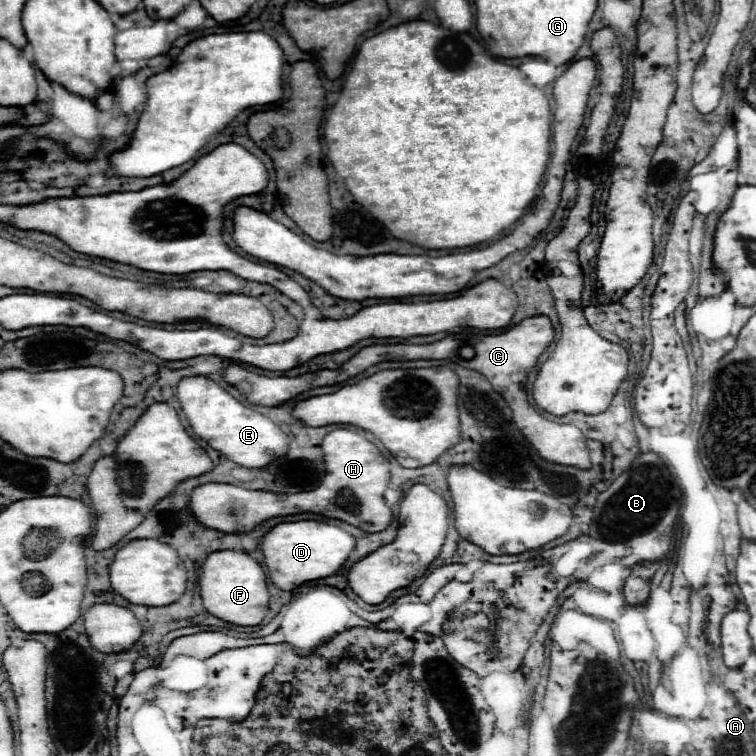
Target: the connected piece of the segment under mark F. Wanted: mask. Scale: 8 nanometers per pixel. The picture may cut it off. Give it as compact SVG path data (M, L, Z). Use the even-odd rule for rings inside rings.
M215 551L207 555L201 577L199 577L199 589L205 609L233 625L259 625L267 613L269 603L269 591L265 583L265 573L261 565L241 551Z

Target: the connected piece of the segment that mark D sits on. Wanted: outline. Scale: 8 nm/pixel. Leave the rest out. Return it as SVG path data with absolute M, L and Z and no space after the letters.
M311 519L279 523L273 529L269 529L259 543L269 577L275 583L275 587L283 591L293 591L301 583L333 575L347 561L353 547L355 539L347 531L339 529L337 525Z

